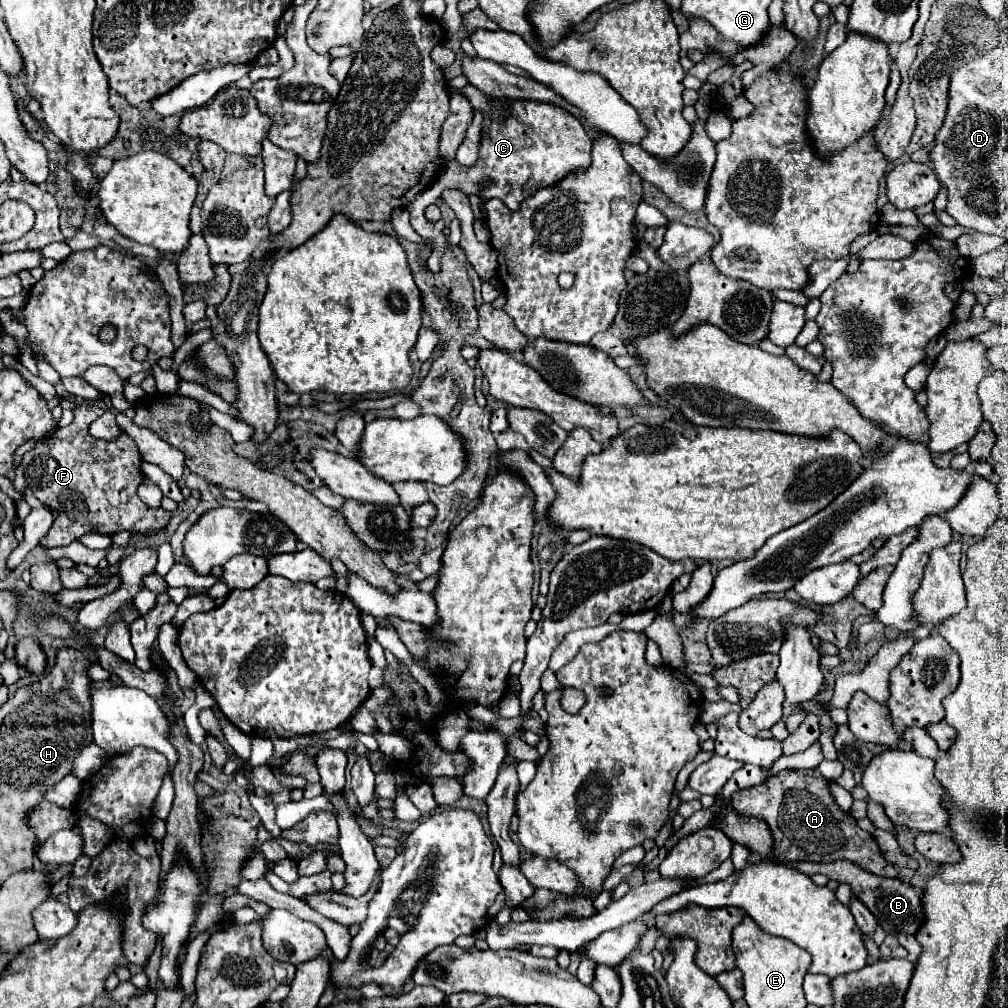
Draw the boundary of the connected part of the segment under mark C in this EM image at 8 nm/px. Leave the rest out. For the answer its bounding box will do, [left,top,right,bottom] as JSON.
[407,96,593,272]

